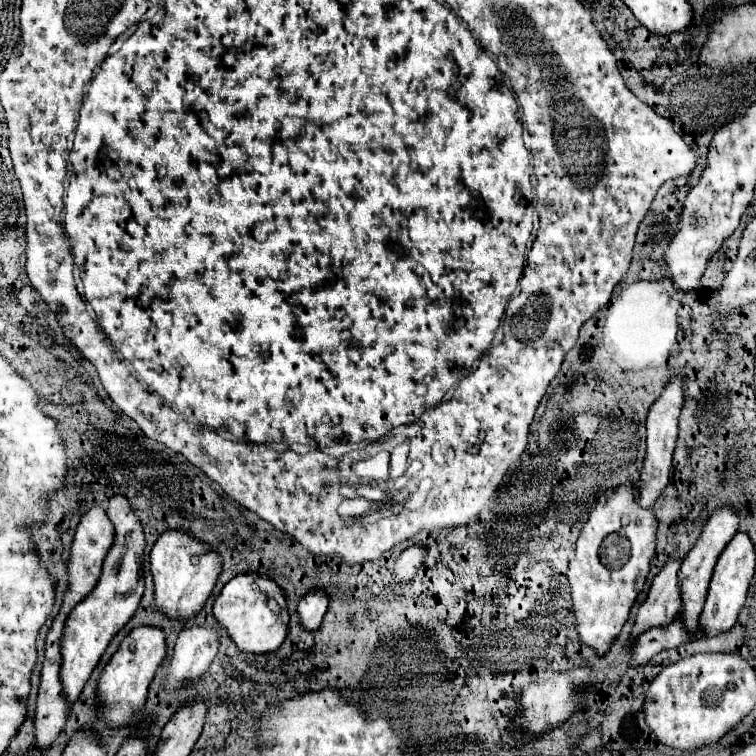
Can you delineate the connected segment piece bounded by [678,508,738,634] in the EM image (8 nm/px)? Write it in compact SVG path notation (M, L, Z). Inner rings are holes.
M722 508L722 510L714 512L702 530L700 542L688 552L688 556L684 558L684 562L680 566L678 580L680 580L680 588L682 588L682 608L678 614L684 622L684 626L688 628L688 632L692 632L692 634L698 632L696 630L698 628L698 616L704 608L704 600L706 600L706 592L708 592L708 584L710 584L714 566L716 566L716 560L718 560L720 552L726 548L726 544L734 538L736 532L738 532L738 516L732 508Z

